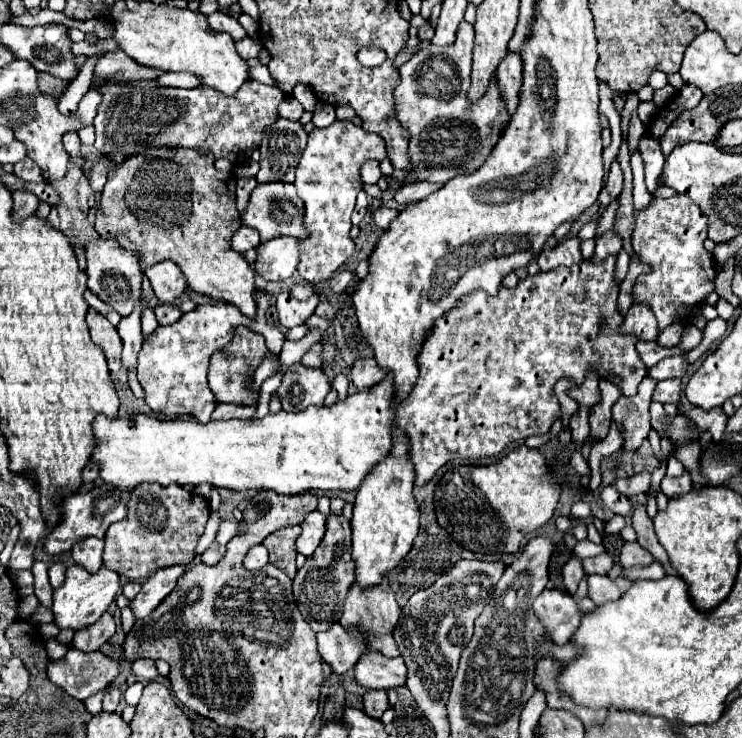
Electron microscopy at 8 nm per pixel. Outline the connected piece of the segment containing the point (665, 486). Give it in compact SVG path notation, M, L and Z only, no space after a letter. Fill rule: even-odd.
M684 471L680 477L664 477L662 479L662 491L666 493L666 497L674 497L674 495L684 495L694 491L694 483L688 471Z

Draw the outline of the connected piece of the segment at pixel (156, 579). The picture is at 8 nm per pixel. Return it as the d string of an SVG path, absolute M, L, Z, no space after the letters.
M176 565L172 569L162 569L162 571L152 573L144 581L142 591L136 595L136 599L130 601L130 607L136 615L136 619L142 619L142 617L150 615L160 605L160 601L176 587L176 581L184 571L186 571L184 567Z

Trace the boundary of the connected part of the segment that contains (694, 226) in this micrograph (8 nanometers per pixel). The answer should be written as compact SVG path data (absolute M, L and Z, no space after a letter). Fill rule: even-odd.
M686 195L670 198L654 198L651 204L634 211L632 247L640 257L640 263L652 265L652 273L638 275L634 283L634 303L652 309L658 329L664 331L672 323L690 327L694 311L702 309L704 299L714 291L714 279L718 275L716 259L704 247L706 241L706 217L700 208Z

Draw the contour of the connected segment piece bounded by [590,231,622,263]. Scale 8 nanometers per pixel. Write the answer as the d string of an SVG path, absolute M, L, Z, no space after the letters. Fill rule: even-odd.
M608 231L608 233L604 233L602 237L596 239L596 253L594 253L594 257L590 261L592 263L602 263L606 257L618 255L620 249L622 249L622 239Z

